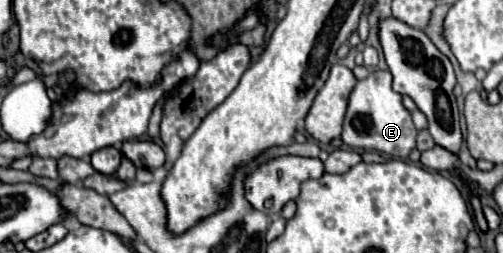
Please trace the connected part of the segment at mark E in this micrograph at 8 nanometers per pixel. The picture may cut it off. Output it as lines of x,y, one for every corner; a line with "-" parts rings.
372,71
368,79
358,81
354,91
350,93
348,111
344,117
342,141
352,149
362,151
378,151
386,153
394,159
408,159
410,151
416,147
416,127
412,123
410,113
402,105
402,95
392,89
390,71

